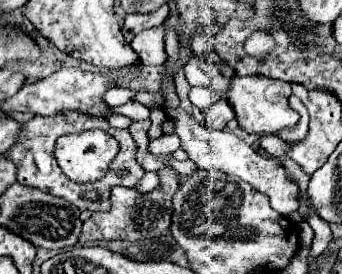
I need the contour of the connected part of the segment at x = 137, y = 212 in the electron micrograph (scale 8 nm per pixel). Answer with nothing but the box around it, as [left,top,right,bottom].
[80,168,180,244]

